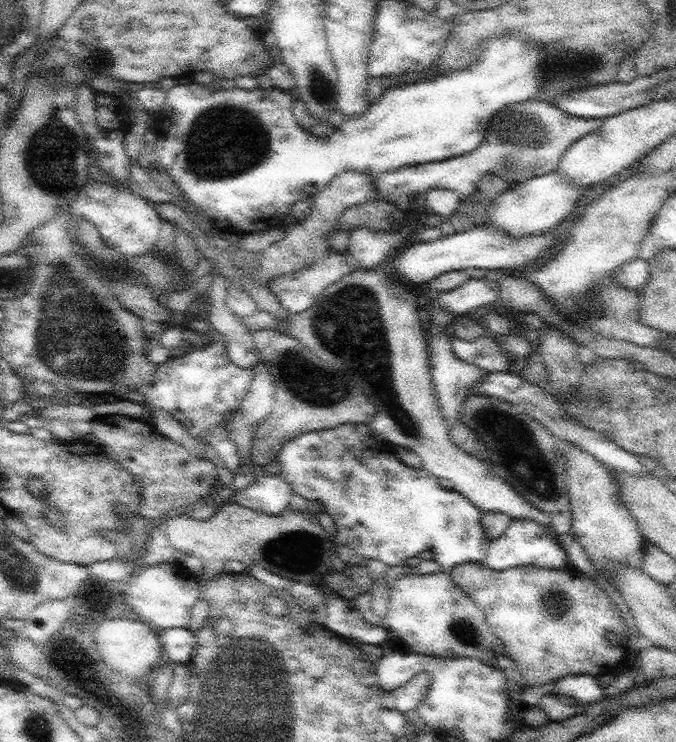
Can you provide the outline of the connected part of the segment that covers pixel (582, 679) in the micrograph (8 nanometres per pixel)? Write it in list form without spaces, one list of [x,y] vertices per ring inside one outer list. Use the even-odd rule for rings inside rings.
[[[588,673],[564,675],[555,685],[559,693],[580,700],[585,705],[599,701],[608,694],[608,689],[602,685],[602,679]]]

